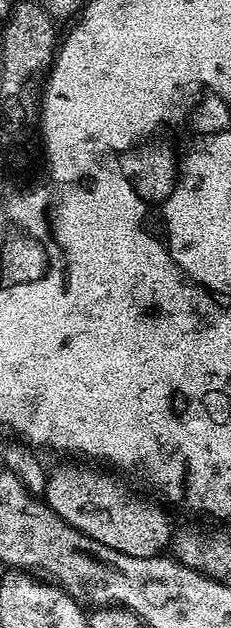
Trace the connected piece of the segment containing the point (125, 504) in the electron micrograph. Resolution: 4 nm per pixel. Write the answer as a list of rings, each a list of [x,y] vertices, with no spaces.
[[[66,462],[63,468],[49,473],[44,489],[45,503],[65,524],[81,530],[96,542],[117,552],[136,558],[152,558],[171,543],[170,520],[154,504],[133,496],[117,475],[97,472],[94,468],[81,468],[81,463]]]

